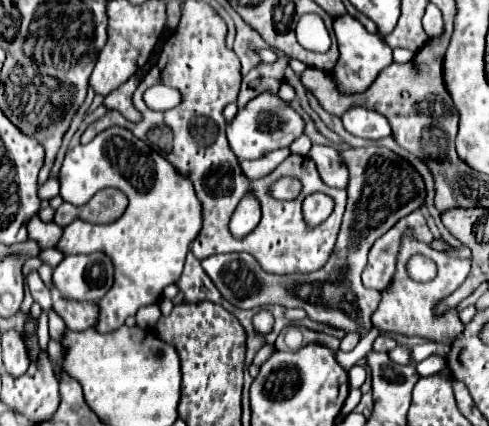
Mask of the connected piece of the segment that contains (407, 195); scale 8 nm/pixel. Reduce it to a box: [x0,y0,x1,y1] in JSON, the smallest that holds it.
[202,147,426,333]

